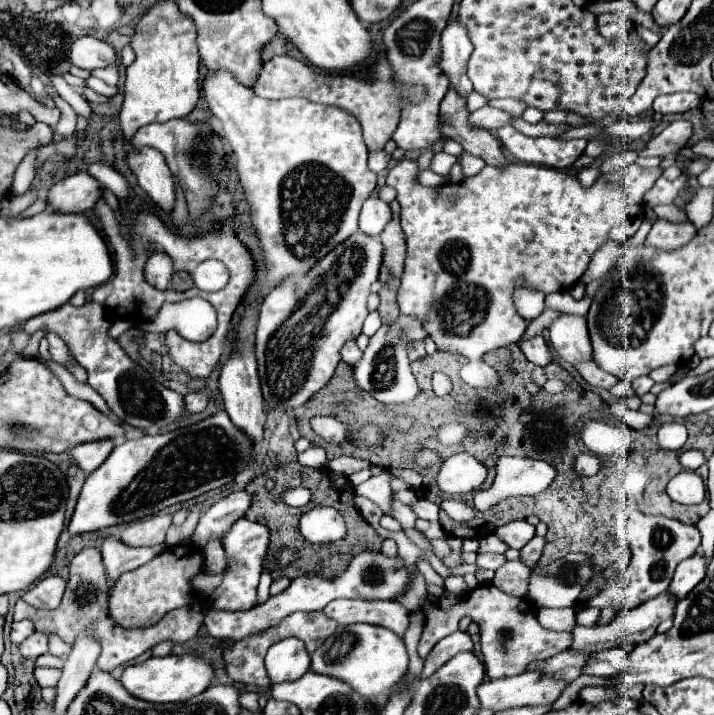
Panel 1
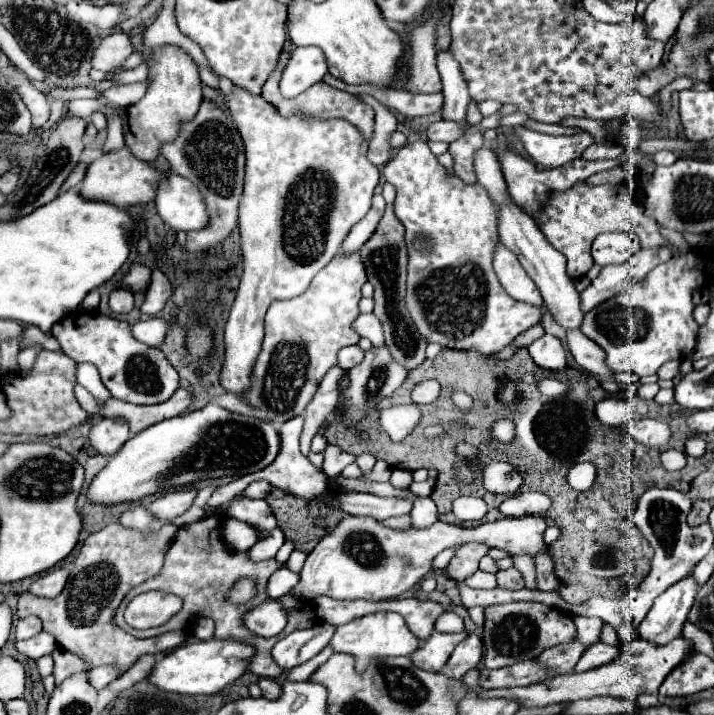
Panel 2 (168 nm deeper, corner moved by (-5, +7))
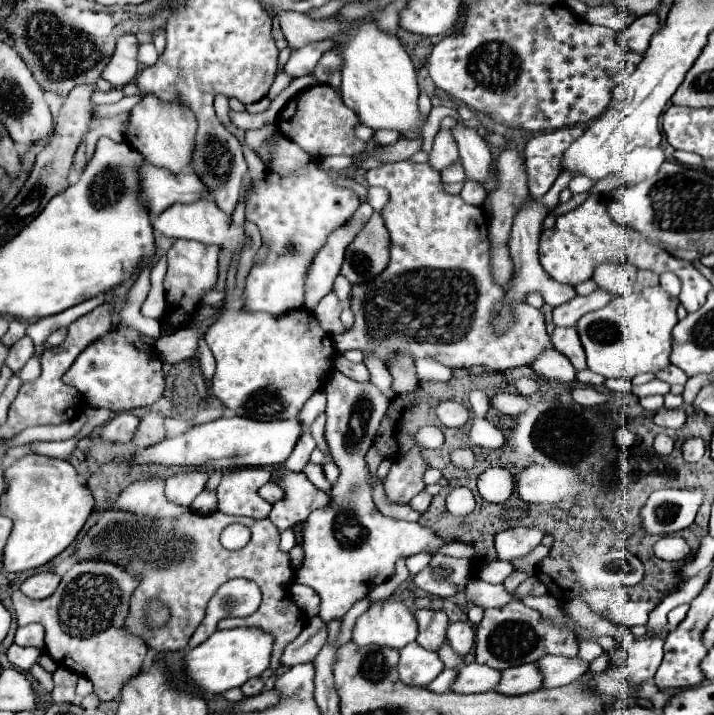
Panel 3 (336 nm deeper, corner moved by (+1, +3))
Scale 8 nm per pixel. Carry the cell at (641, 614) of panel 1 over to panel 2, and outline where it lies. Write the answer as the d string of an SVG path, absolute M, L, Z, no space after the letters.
M574 637L574 639L568 641L568 643L550 647L550 649L544 651L542 655L538 655L538 659L540 659L540 663L544 663L546 667L552 667L552 675L572 673L572 671L574 671L574 665L578 663L578 659L582 657L582 653L584 653L586 649L588 649L588 647L586 647L578 637Z

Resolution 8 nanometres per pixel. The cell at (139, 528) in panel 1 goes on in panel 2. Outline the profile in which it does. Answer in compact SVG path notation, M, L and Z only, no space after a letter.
M182 489L182 491L172 491L156 499L154 503L148 505L150 513L158 517L160 521L172 521L178 515L182 515L194 501L196 489Z

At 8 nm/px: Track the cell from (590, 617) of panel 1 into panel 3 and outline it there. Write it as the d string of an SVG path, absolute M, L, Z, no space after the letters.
M580 639L580 653L578 653L578 657L580 659L584 659L584 663L592 663L596 657L600 657L604 653L604 649L600 647L600 645L596 645L596 643L592 643L592 641L584 641L584 639Z

